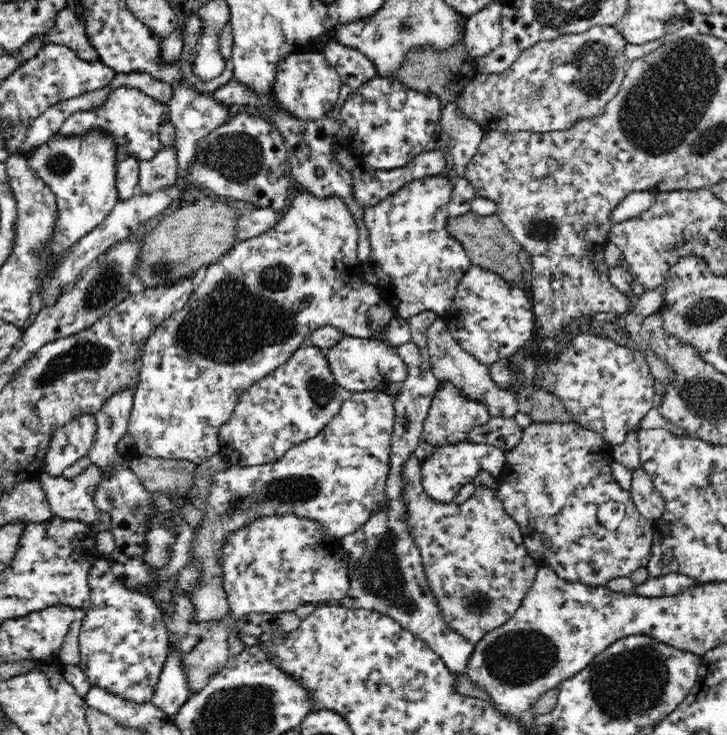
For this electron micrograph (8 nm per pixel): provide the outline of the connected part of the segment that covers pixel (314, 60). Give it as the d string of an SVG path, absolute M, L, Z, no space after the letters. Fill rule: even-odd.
M308 51L307 53L290 54L277 62L277 68L272 90L274 91L274 99L278 101L278 104L276 104L278 109L284 109L284 111L288 111L290 115L296 116L298 119L311 121L324 118L330 111L334 110L343 82L336 69L328 64L322 52Z

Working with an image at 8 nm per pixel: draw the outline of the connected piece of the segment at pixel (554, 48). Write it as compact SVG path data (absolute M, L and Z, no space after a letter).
M593 26L580 34L565 34L560 38L540 41L527 48L510 68L492 74L477 72L458 98L458 111L472 117L486 131L528 131L535 133L568 130L575 122L593 119L605 111L605 106L621 90L629 62L624 55L628 41L612 26Z

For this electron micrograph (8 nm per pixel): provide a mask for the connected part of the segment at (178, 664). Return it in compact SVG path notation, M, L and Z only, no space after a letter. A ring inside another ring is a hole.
M170 644L169 656L166 656L160 680L158 680L151 700L156 707L171 718L175 716L191 694L180 654L181 652L171 648Z

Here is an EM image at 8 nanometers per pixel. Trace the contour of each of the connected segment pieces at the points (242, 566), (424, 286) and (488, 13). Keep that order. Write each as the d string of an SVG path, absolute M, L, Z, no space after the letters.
M295 514L260 516L231 533L222 546L223 587L228 595L231 616L242 620L250 613L292 612L308 603L336 604L349 591L348 570L343 565L341 540L326 533L326 528Z
M443 175L416 179L378 204L365 208L363 221L369 230L371 246L369 262L378 274L377 283L382 285L381 300L391 306L397 319L409 320L423 310L432 310L442 317L450 310L458 286L472 266L462 243L446 231L447 204L453 195L453 186L453 181Z
M494 1L493 3L487 4L473 15L468 16L465 20L462 41L466 50L468 50L470 57L488 56L488 54L493 52L501 43L501 10L502 5L499 2Z

